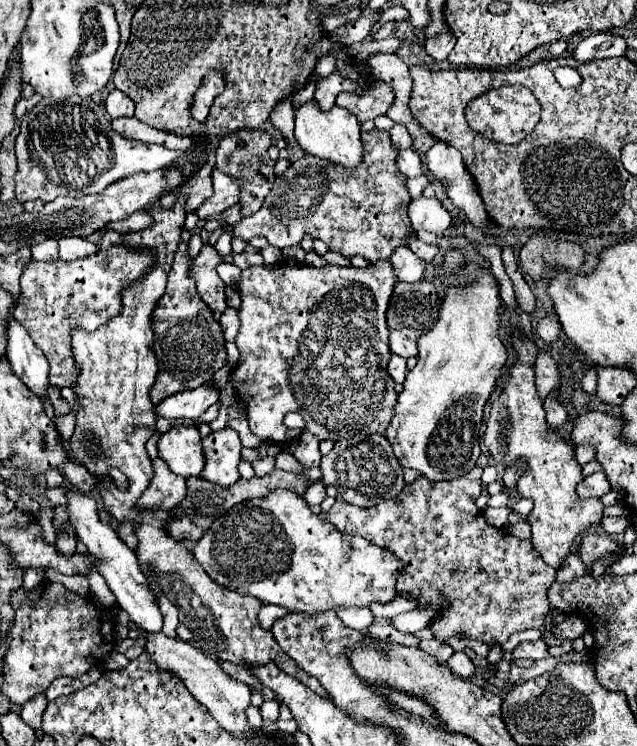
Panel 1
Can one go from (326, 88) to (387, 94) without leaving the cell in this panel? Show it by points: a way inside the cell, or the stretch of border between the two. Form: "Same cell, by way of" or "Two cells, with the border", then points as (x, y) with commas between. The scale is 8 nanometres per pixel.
Two cells, with the border (336, 104), (336, 98), (339, 93), (342, 93), (343, 91), (348, 91), (351, 93), (361, 94), (363, 91), (366, 91), (368, 89), (368, 85)

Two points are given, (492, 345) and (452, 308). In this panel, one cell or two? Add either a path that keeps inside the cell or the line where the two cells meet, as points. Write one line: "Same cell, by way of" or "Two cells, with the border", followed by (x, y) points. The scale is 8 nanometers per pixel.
Same cell, by way of (476, 319)

